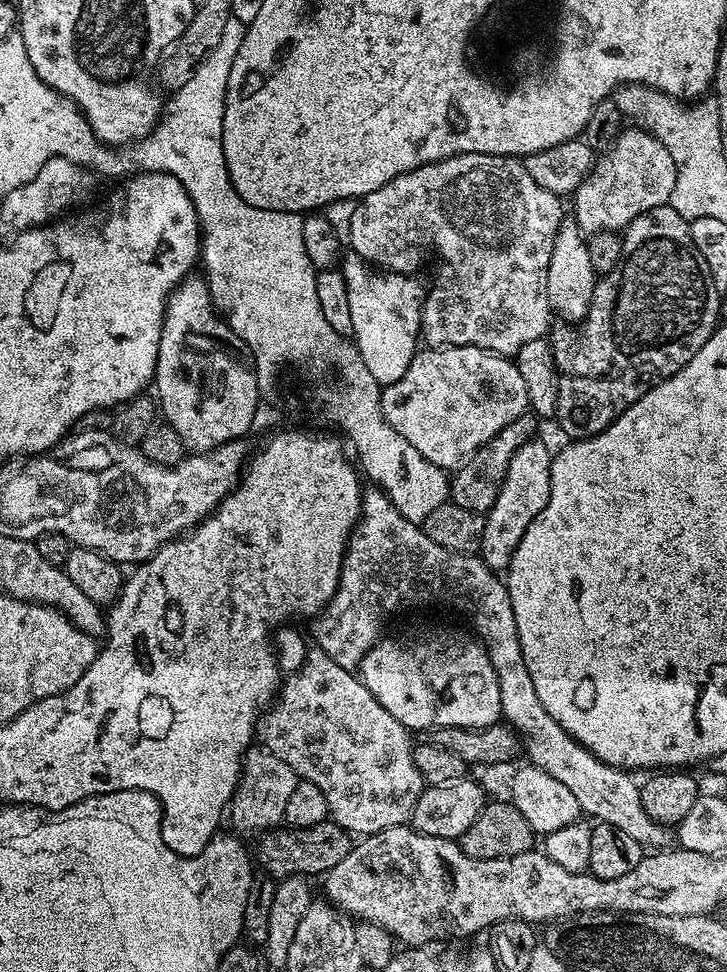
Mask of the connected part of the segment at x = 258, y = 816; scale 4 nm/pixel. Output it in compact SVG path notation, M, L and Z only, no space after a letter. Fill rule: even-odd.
M263 746L249 747L242 761L240 780L236 783L236 790L233 792L230 801L230 816L232 812L232 824L237 828L235 831L237 833L252 832L255 828L271 830L277 827L283 821L286 802L290 800L290 794L294 794L297 783L298 777L296 772L290 770L290 766L286 766L286 762L282 762L282 758L270 754L268 749Z

